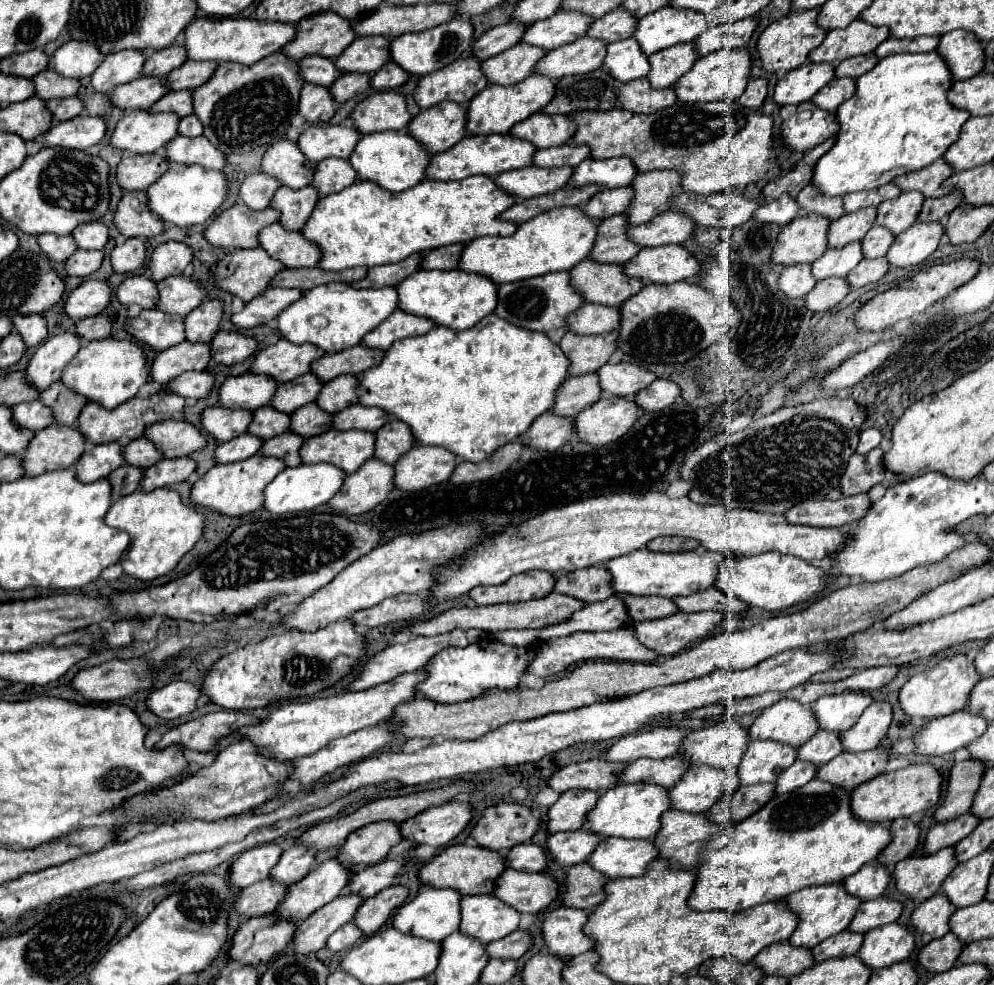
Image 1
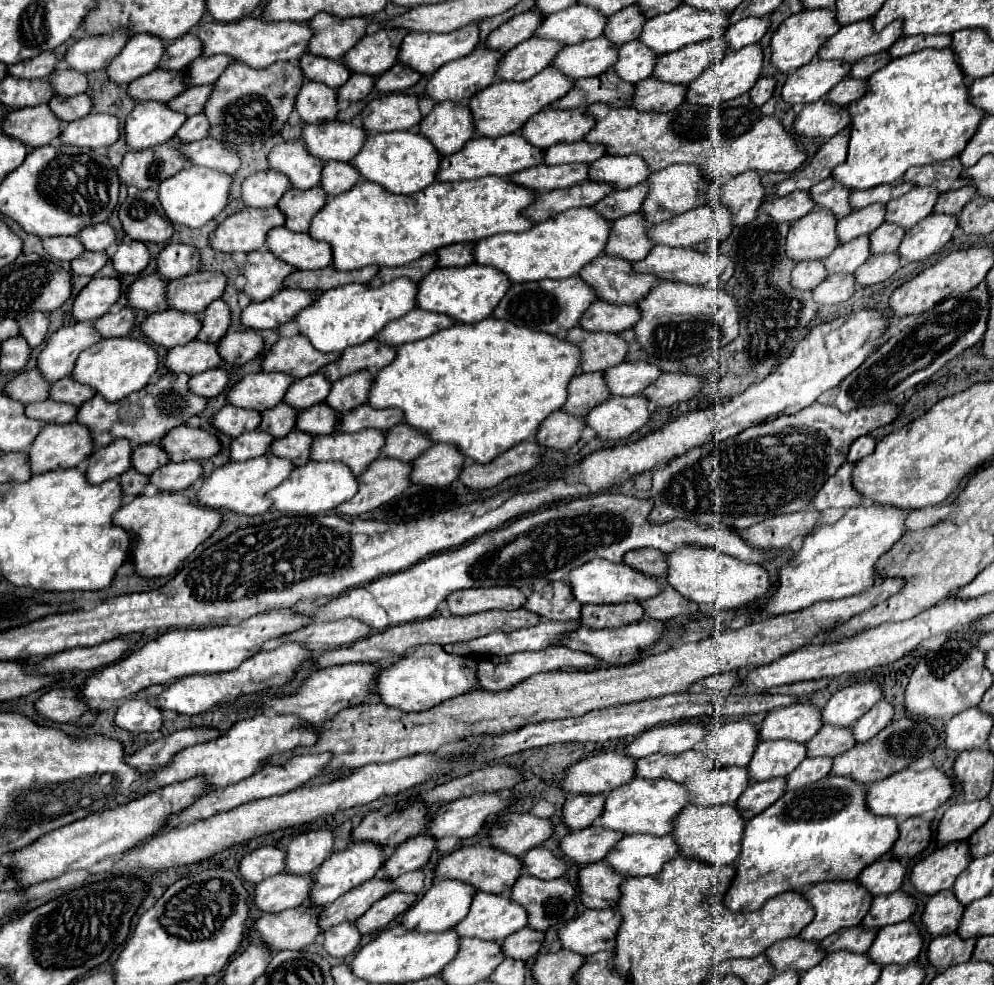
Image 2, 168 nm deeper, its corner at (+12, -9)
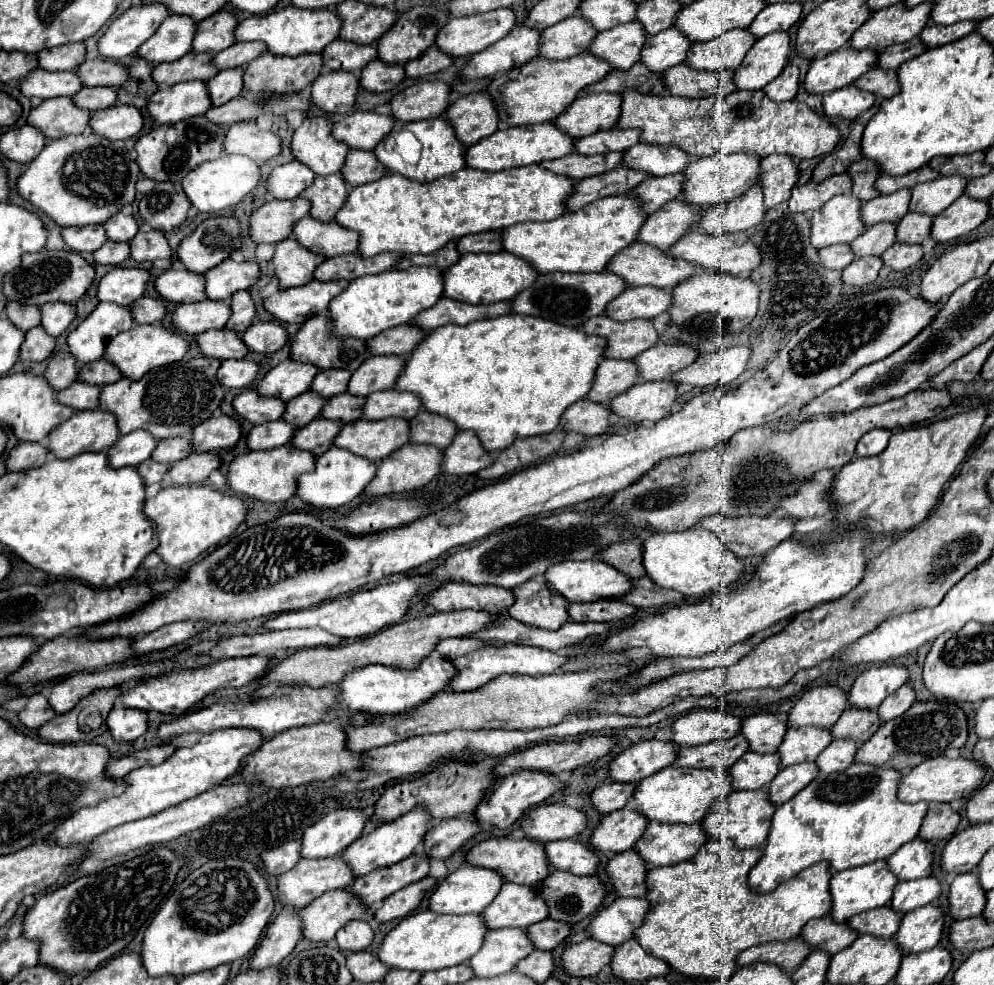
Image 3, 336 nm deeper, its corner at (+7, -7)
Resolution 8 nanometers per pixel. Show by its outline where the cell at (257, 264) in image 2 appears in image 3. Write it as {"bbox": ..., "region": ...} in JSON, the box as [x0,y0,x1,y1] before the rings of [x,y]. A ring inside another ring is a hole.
{"bbox":[273,238,325,290],"region":[[[291,238],[277,242],[273,254],[273,266],[275,266],[275,278],[279,280],[279,288],[287,290],[293,286],[307,284],[313,278],[313,270],[323,260],[325,258],[307,252],[301,244],[297,244]]]}

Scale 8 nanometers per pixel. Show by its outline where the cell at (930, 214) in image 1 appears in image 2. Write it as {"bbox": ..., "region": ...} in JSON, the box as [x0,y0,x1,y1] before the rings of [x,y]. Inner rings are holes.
{"bbox":[934,184,976,214],"region":[[[974,184],[948,190],[948,192],[944,192],[944,194],[938,198],[938,204],[934,206],[934,212],[960,214],[960,210],[966,206],[966,202],[970,202],[974,196],[976,196]]]}

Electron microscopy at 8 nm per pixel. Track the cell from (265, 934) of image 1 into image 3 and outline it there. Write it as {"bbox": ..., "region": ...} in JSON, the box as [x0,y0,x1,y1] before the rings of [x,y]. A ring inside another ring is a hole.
{"bbox":[299,890,373,942],"region":[[[347,890],[325,892],[309,906],[299,910],[303,938],[311,942],[329,942],[335,938],[335,932],[343,928],[349,920],[357,918],[371,922],[373,916],[365,916],[365,912],[367,908],[359,904],[359,900]]]}

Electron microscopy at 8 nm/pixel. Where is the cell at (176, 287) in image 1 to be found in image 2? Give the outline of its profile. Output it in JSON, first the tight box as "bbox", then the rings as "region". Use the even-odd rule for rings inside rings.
{"bbox":[168,270,228,314],"region":[[[204,270],[168,282],[170,308],[200,314],[206,310],[210,302],[222,298],[226,290],[226,282],[228,282],[226,274],[204,272]]]}

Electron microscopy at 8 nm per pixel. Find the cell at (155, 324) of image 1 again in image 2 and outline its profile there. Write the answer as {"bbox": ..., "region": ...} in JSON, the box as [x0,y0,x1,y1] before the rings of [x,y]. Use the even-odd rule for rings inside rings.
{"bbox":[140,310,202,348],"region":[[[166,310],[166,312],[150,314],[140,324],[140,328],[152,344],[174,348],[178,344],[192,342],[202,328],[202,320],[198,314],[192,312]]]}

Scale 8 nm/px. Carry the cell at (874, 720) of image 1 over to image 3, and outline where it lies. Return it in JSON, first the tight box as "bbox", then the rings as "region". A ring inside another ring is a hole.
{"bbox":[877,684,915,722],"region":[[[903,684],[899,688],[899,692],[893,692],[891,696],[887,696],[887,700],[883,700],[883,704],[877,708],[877,716],[881,722],[893,720],[897,716],[901,716],[905,710],[909,710],[909,706],[915,702],[915,692],[911,686]]]}

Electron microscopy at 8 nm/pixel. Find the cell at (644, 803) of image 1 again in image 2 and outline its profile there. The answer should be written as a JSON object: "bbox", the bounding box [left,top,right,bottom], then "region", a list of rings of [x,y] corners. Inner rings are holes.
{"bbox":[598,778,690,836],"region":[[[634,778],[632,782],[612,790],[606,798],[606,810],[598,818],[600,826],[610,830],[618,830],[622,834],[654,834],[664,836],[670,834],[670,822],[674,822],[674,814],[682,810],[690,802],[690,792],[684,784],[674,780],[646,780]]]}

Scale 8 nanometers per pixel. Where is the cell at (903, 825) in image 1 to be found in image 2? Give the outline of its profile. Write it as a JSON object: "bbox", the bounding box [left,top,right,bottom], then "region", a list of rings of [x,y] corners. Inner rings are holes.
{"bbox":[890,816,932,860],"region":[[[922,816],[908,818],[900,824],[900,838],[894,844],[890,856],[900,860],[914,858],[922,850],[926,850],[930,842],[932,842],[932,822]]]}

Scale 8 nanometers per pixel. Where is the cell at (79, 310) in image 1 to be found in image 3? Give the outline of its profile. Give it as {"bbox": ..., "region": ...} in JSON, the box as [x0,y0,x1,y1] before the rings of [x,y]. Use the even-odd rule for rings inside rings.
{"bbox":[99,268,149,306],"region":[[[113,268],[107,272],[99,286],[99,302],[113,302],[117,306],[129,306],[143,296],[149,280],[149,272],[143,268]]]}

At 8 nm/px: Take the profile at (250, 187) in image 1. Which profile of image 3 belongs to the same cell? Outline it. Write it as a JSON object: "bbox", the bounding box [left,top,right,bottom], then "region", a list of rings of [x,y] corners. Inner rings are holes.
{"bbox":[267,160,315,200],"region":[[[297,160],[273,168],[267,178],[267,192],[277,200],[293,200],[297,198],[307,186],[311,186],[315,174]]]}

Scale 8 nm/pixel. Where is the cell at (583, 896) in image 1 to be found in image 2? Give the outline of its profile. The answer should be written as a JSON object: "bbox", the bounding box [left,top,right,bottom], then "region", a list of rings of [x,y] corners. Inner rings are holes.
{"bbox":[580,862,622,908],"region":[[[606,862],[588,864],[580,870],[580,900],[586,908],[612,908],[620,900],[622,874],[608,870]]]}

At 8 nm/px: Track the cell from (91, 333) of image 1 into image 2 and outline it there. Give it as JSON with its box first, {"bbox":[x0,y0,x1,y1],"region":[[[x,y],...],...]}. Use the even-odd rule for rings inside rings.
{"bbox":[96,306,136,338],"region":[[[124,306],[118,312],[108,312],[96,320],[96,328],[104,338],[128,336],[134,324],[136,324],[136,312],[130,306]]]}

